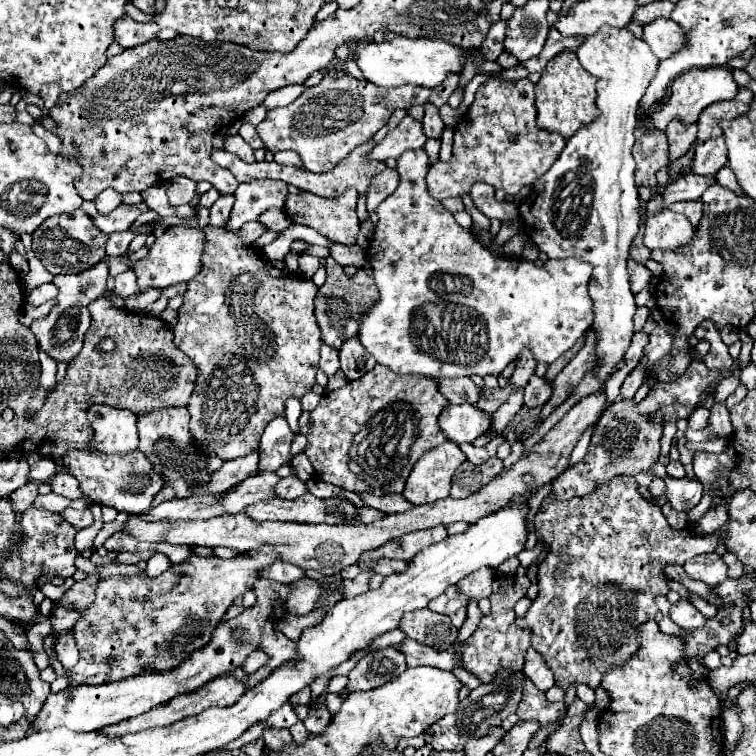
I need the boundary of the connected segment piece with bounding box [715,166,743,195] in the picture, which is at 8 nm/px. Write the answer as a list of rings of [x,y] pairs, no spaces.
[[[728,166],[723,167],[715,176],[716,176],[717,182],[720,185],[729,188],[737,195],[743,194],[743,190],[738,184],[736,176]]]

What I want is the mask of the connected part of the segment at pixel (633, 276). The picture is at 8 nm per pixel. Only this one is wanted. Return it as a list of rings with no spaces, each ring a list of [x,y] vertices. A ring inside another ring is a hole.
[[[628,259],[628,271],[630,271],[630,283],[632,283],[634,293],[640,293],[644,287],[650,285],[652,273],[644,265],[636,263],[634,259]]]

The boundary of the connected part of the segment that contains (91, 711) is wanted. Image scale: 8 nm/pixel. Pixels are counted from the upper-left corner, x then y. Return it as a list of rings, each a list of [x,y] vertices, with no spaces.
[[[260,579],[254,585],[256,591],[256,605],[244,609],[238,617],[230,619],[230,621],[222,621],[220,627],[214,631],[212,641],[200,649],[194,651],[190,655],[190,659],[182,661],[180,667],[176,667],[174,671],[166,671],[166,673],[142,673],[136,677],[128,677],[122,681],[114,681],[108,685],[78,685],[78,687],[68,687],[60,693],[54,693],[48,697],[48,701],[44,703],[44,709],[40,709],[40,715],[34,717],[32,721],[32,731],[40,733],[46,729],[54,729],[54,727],[68,727],[74,729],[76,733],[88,733],[88,731],[98,731],[106,725],[116,725],[124,719],[130,717],[138,717],[146,711],[150,711],[152,707],[170,701],[172,697],[178,697],[182,693],[192,693],[196,689],[200,689],[200,685],[212,681],[218,675],[224,675],[236,667],[240,667],[244,663],[244,659],[256,651],[260,647],[260,627],[266,621],[274,619],[272,613],[272,603],[278,601],[286,601],[288,599],[288,585],[280,585],[276,581],[266,581]]]

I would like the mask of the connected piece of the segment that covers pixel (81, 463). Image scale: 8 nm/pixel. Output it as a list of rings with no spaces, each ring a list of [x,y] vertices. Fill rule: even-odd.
[[[84,449],[68,451],[62,457],[62,463],[78,479],[80,491],[86,497],[98,501],[100,505],[114,507],[124,513],[132,513],[132,497],[134,497],[134,503],[146,507],[152,503],[154,495],[164,485],[164,475],[154,471],[154,465],[148,461],[148,457],[140,449],[134,449],[132,453],[126,453],[124,457],[106,455],[98,451],[94,453],[94,451],[84,451]]]

